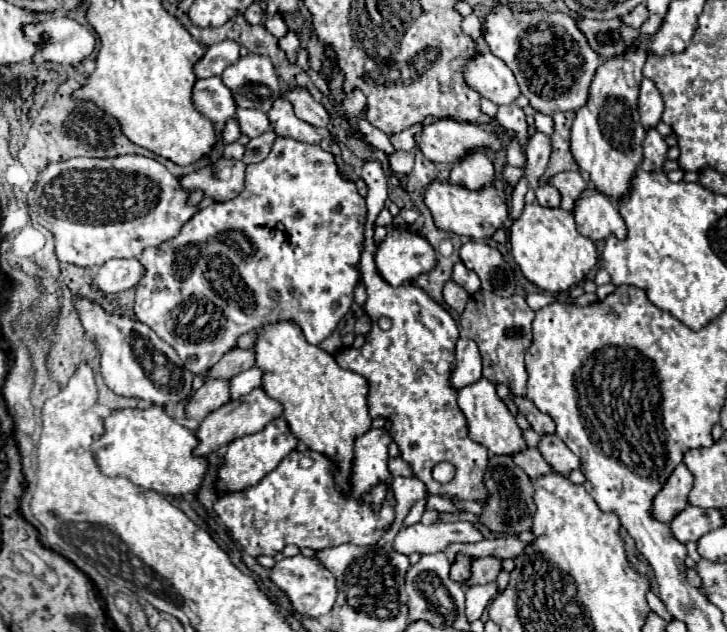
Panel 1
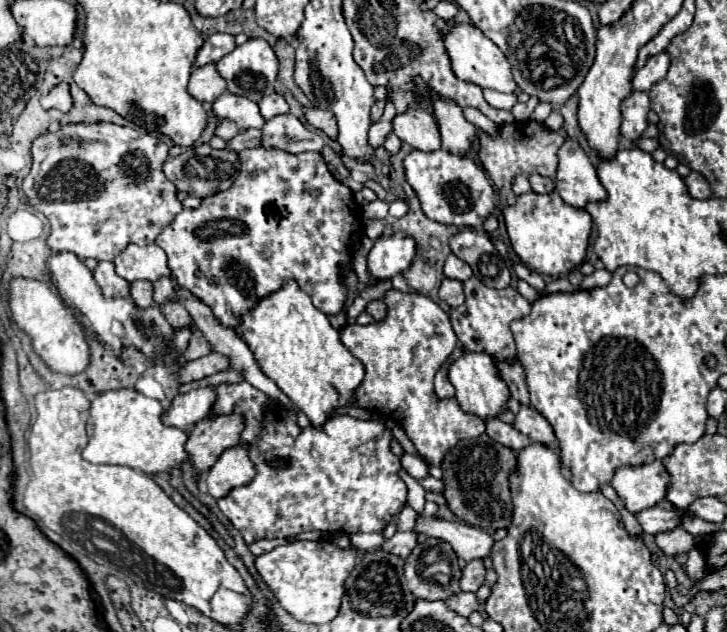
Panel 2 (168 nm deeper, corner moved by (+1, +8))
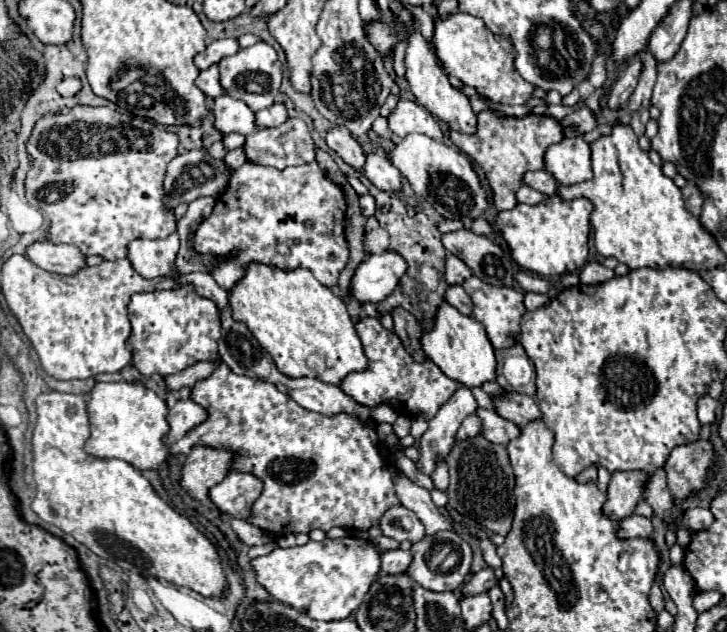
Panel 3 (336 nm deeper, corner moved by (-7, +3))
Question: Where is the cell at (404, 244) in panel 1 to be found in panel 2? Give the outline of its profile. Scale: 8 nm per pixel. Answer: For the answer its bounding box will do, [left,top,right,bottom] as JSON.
[368,236,416,280]

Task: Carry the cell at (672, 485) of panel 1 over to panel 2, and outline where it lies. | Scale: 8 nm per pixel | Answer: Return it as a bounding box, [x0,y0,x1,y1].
[612,460,670,514]

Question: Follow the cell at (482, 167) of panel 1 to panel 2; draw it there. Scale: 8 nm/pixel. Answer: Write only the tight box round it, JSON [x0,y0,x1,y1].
[432,98,476,156]

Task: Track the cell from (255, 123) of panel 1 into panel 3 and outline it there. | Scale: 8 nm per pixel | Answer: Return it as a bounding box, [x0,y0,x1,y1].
[214,95,256,135]

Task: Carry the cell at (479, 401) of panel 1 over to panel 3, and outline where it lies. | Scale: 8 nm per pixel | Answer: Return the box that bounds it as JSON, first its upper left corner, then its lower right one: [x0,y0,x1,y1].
[420,301,496,387]

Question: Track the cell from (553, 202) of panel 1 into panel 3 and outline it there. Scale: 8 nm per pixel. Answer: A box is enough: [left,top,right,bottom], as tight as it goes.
[522,169,556,195]

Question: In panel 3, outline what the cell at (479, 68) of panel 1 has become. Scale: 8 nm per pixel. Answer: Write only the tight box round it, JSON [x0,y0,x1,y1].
[432,11,536,105]

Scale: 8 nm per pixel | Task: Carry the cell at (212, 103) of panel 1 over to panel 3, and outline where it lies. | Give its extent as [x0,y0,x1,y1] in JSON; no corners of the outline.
[196,65,224,97]

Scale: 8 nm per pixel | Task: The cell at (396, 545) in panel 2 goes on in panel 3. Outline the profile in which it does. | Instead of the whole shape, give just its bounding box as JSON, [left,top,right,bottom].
[382,549,412,573]

